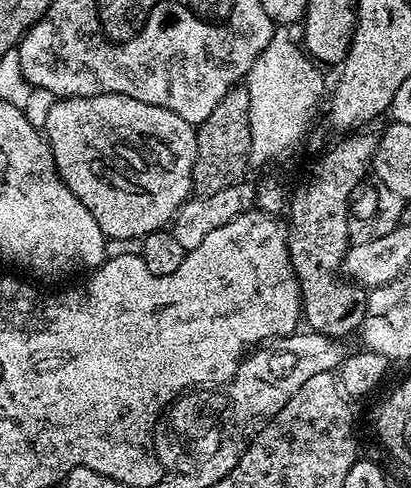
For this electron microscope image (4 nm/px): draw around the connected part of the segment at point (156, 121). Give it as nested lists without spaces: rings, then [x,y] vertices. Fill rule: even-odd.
[[[102,93],[92,97],[65,97],[50,103],[45,136],[57,171],[69,191],[97,219],[97,227],[101,227],[104,237],[112,242],[131,241],[170,226],[176,211],[193,193],[191,176],[197,143],[192,125],[165,107],[141,103],[141,99],[129,99],[129,95]]]

